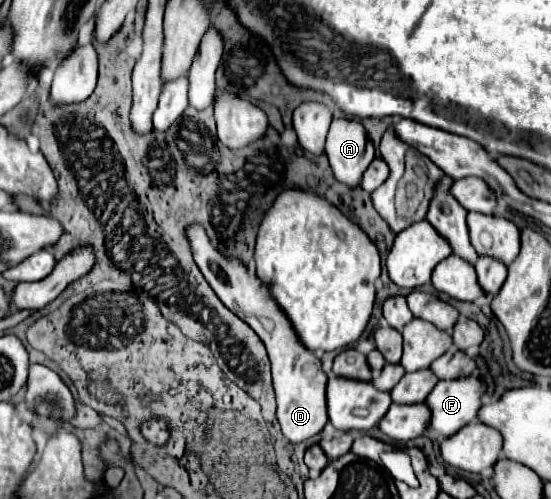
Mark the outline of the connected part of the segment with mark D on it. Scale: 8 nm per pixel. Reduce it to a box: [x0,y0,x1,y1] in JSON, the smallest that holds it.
[188,226,328,444]

